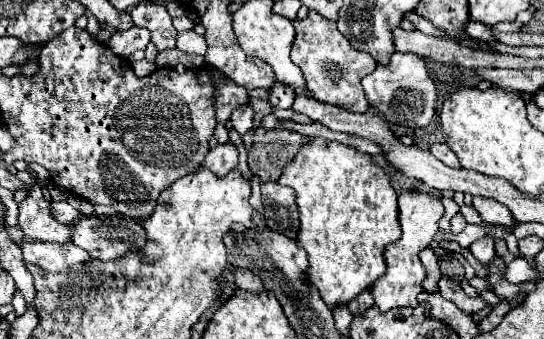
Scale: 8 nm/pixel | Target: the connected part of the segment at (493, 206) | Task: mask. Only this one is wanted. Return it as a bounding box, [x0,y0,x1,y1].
[472,197,514,225]

